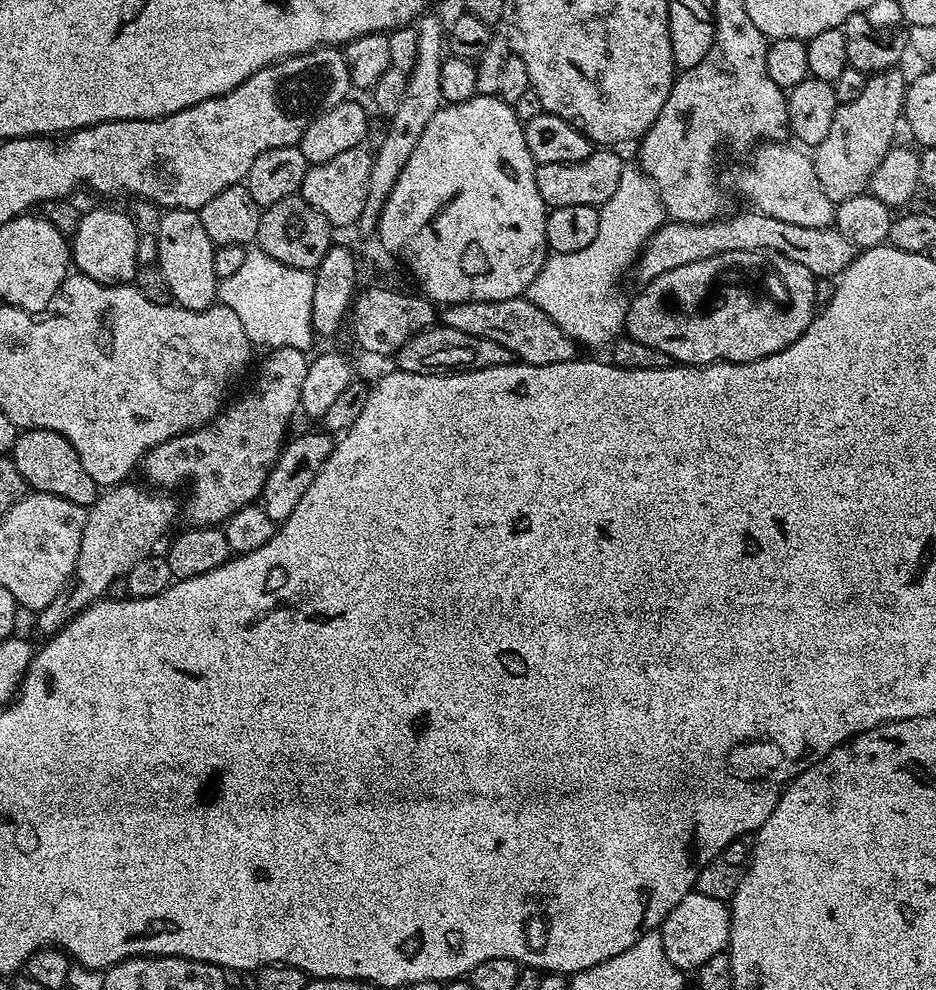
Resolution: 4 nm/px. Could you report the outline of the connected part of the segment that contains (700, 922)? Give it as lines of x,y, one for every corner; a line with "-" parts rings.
690,891
666,914
664,921
660,923
660,941
664,947
666,958
674,967
688,974
702,966
714,954
725,951
728,947
728,935
732,929
732,917
727,903
718,898
706,898
706,894
698,891

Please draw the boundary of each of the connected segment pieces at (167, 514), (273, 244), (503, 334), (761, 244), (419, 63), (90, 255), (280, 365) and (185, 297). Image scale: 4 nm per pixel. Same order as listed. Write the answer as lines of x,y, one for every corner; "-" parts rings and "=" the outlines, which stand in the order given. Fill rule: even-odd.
125,482
101,491
87,509
82,546
78,550
78,562
72,571
72,578
56,595
54,602
50,602
50,606
38,614
45,637
52,636
59,628
65,628
82,610
95,604
107,593
114,578
126,576
138,562
153,555
157,551
156,543
164,535
169,535
168,527
176,520
176,500
172,497
175,495
157,494
132,483
=
297,194
282,198
261,211
255,243
259,251
283,265
313,271
333,245
332,232
334,233
334,226
329,219
323,217
303,196
=
515,296
502,302
462,302
450,304
442,312
443,327
462,330
462,334
474,334
474,338
490,338
506,346
510,354
521,364
546,366
554,362
577,359
578,344
552,321
546,313
538,310
531,300
=
755,210
747,211
740,212
729,220
721,219
710,224
665,222
645,242
640,259
634,265
634,272
641,276
641,281
647,282
658,278
658,274
664,274
666,270
674,270
678,266
686,266
690,262
711,256
721,256
723,252
765,252
785,256
790,258
790,262
798,262
798,266
806,266
806,270
810,270
814,277
836,278
848,269
850,262
854,262
858,255
854,242
850,242
850,238
843,236
834,226
794,226
=
436,14
419,17
414,27
418,34
418,58
407,72
406,94
402,97
398,111
387,121
388,129
385,130
380,145
374,148
370,166
370,186
366,190
366,206
362,206
362,214
358,221
358,228
369,234
375,233
382,206
386,206
386,198
390,198
390,190
394,182
398,182
398,174
402,174
406,158
414,154
414,146
418,146
418,138
422,138
422,130
426,130
430,118
434,118
434,114
438,114
438,110
444,104
438,81
446,55
446,29
=
92,208
76,224
76,233
70,236
70,260
77,273
94,278
99,284
132,284
136,278
136,259
141,233
132,232
132,220
116,208
=
274,348
267,355
252,385
233,404
231,401
201,428
154,446
143,458
142,472
144,468
149,485
176,490
172,488
188,484
189,525
220,526
238,510
257,503
266,478
284,449
292,415
301,411
302,382
310,360
293,348
=
169,208
163,213
160,225
154,228
157,238
156,264
166,274
170,294
179,307
201,312
217,303
217,279
214,274
214,254
217,245
212,243
210,234
202,226
199,211
190,208

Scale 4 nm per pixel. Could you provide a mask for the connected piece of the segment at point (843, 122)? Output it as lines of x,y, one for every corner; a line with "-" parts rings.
900,70
874,72
868,76
859,98
854,98
854,102
836,105
834,119
830,122
830,131
826,134
826,138
822,138
820,144
815,145
811,153
814,174
818,174
818,183
821,184
822,191
833,204
841,204
846,202
846,198
862,196
869,191
874,170
878,170
882,158
886,158
888,151
894,147
895,140
892,139
896,136
896,127
901,127
905,87
906,76
903,76

